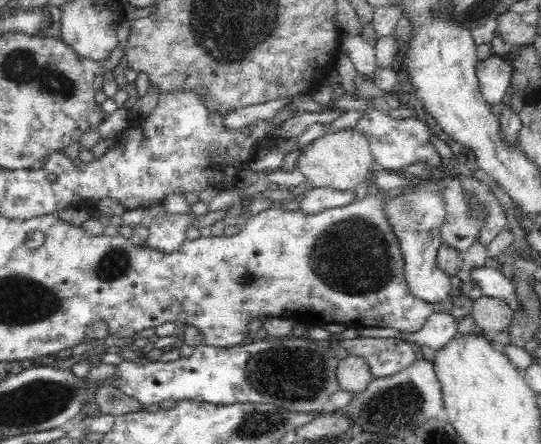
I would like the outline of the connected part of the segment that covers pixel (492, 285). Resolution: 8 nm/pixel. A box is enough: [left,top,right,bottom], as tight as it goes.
[467,263,518,313]

